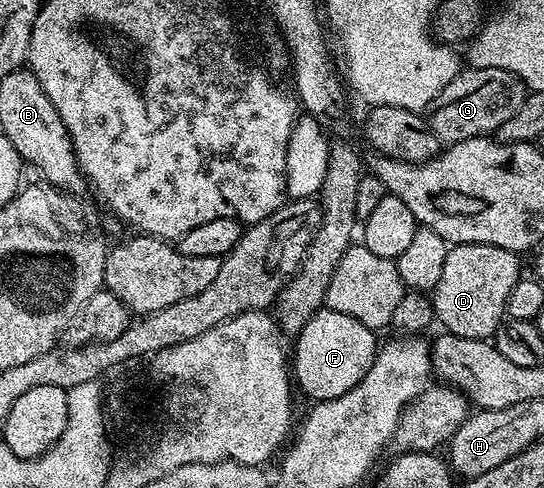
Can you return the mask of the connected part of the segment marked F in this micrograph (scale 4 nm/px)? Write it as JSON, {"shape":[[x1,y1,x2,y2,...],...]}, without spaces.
{"shape":[[328,309,316,311,303,325,303,329,295,336,293,351,291,347,291,375,301,386,303,394,309,401,334,399,343,397,371,369,373,359,379,350,379,342,374,328,363,325,363,321,355,321,355,317,347,317,347,313,335,313]]}

